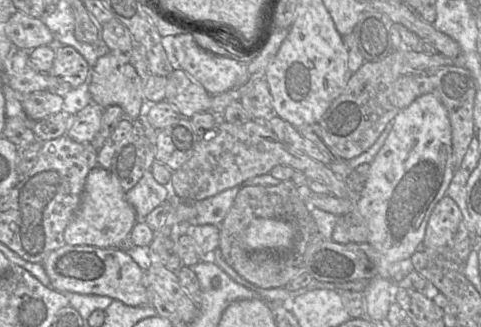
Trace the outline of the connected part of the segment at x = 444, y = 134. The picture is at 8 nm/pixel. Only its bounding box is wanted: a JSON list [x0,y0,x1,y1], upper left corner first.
[305,93,454,263]

